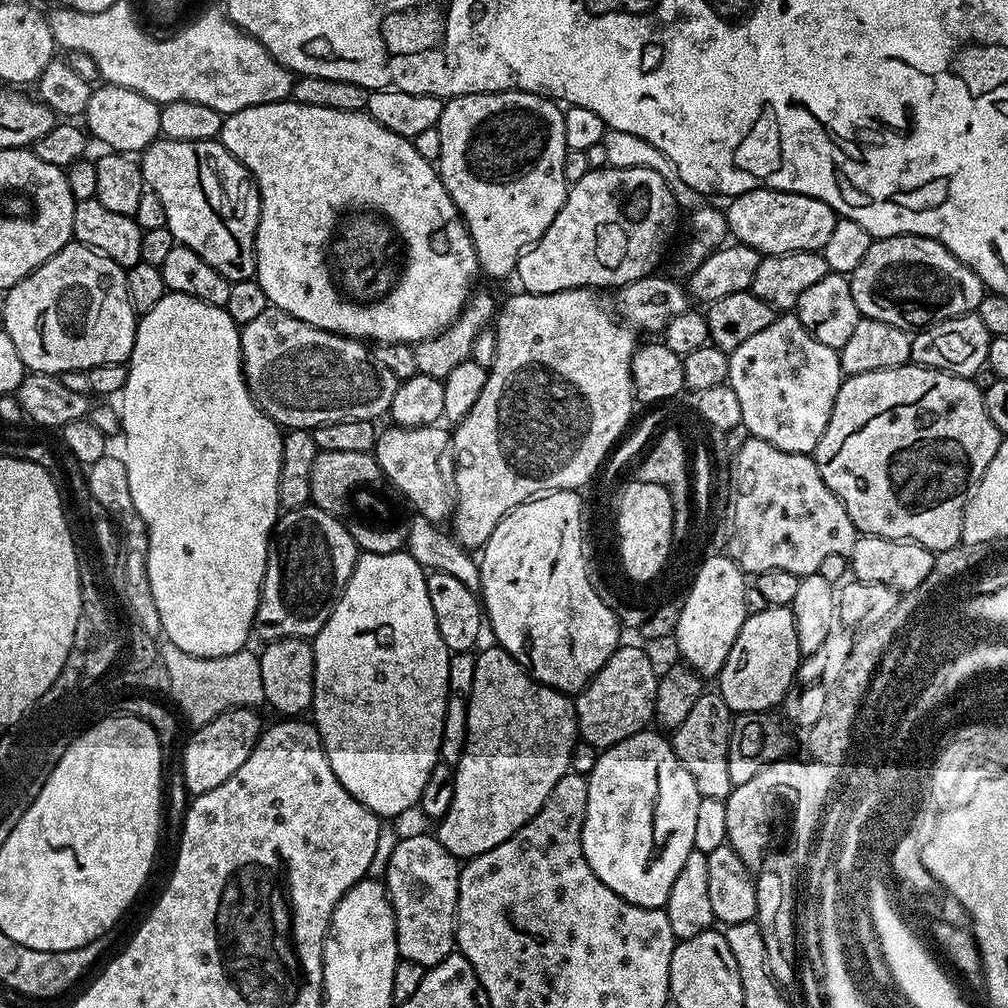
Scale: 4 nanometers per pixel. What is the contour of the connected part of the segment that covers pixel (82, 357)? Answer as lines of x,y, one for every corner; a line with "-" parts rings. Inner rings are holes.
69,242
22,282
7,289
3,331
10,334
28,372
87,372
103,364
123,364
132,354
138,314
132,309
126,286
127,271
85,244

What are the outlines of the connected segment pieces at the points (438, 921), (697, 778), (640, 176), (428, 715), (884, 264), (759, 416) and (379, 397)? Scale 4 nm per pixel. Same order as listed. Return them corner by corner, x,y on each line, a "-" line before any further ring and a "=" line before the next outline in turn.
401,835
397,839
394,854
390,854
390,862
384,871
382,883
388,890
388,897
394,910
396,945
400,951
400,959
418,962
427,970
445,960
456,948
456,907
461,867
461,861
444,849
442,842
438,842
435,835
=
708,690
690,709
686,722
682,722
682,726
678,726
671,733
672,748
682,766
690,770
690,778
694,778
694,786
698,786
698,794
702,798
718,798
725,801
734,787
730,782
730,770
726,767
730,762
728,747
733,715
720,697
719,691
=
611,166
593,168
588,171
586,178
582,178
582,182
569,187
568,196
564,199
562,210
558,210
554,222
550,222
550,226
544,231
540,241
533,244
528,251
520,255
520,260
516,264
514,273
515,279
520,279
519,287
523,291
533,292
534,294
554,294
562,290
570,290
571,288
590,288
593,290
612,288
611,290
619,290
630,282
641,280
643,276
653,275
659,269
656,267
659,266
660,259
664,256
664,247
668,244
668,231
676,224
676,212
678,213
676,199
672,197
672,191
666,186
662,174
658,174
649,168
614,168
=
406,550
390,554
357,555
356,565
350,574
350,582
340,595
340,601
334,606
330,618
322,626
322,630
311,641
314,654
314,694
312,695
311,719
320,731
320,740
324,744
324,753
328,756
330,770
342,782
342,786
364,808
381,818
400,816
403,812
415,809
422,798
422,789
426,787
426,778
430,778
430,770
440,763
440,743
442,742
442,722
446,718
446,702
448,701
448,657
450,655
446,642
442,642
442,634
438,634
438,622
434,622
434,609
430,606
430,594
426,594
428,577
425,569
=
925,236
873,239
866,258
850,273
854,302
866,320
890,322
905,330
928,328
955,316
975,313
986,295
983,282
942,242
=
795,314
777,315
776,320
766,326
766,330
758,330
758,334
746,338
746,342
742,342
742,346
735,348
728,357
726,383
738,398
738,406
742,409
741,424
747,428
749,436
762,438
778,446
778,450
787,452
815,453
830,422
841,379
839,351
822,346
822,342
808,333
=
268,307
254,318
254,322
240,328
240,364
244,367
244,380
256,405
281,429
302,428
311,430
343,420
375,421
389,411
394,402
398,379
388,369
374,366
372,353
353,336
327,332
310,326
283,312
281,308

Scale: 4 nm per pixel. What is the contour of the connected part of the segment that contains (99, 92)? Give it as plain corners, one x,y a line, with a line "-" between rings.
104,82
93,87
90,102
86,102
82,124
90,133
91,139
101,140
105,149
140,154
160,136
160,105
134,90

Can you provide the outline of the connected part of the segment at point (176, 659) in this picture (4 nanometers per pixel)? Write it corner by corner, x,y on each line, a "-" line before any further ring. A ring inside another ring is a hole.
167,642
159,645
158,660
162,668
164,664
164,672
168,675
168,684
176,699
175,707
184,711
185,718
192,726
208,724
218,718
218,714
232,708
256,710
259,709
259,704
265,703
260,657
255,651
248,651
241,650
207,660
201,656
186,654
186,650
178,650
178,646

